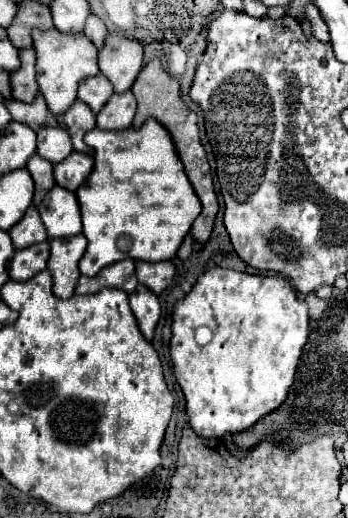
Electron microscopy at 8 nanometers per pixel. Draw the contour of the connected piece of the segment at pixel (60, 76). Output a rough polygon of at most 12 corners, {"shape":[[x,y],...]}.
{"shape":[[55,27],[33,31],[37,83],[55,115],[97,75],[97,47]]}

